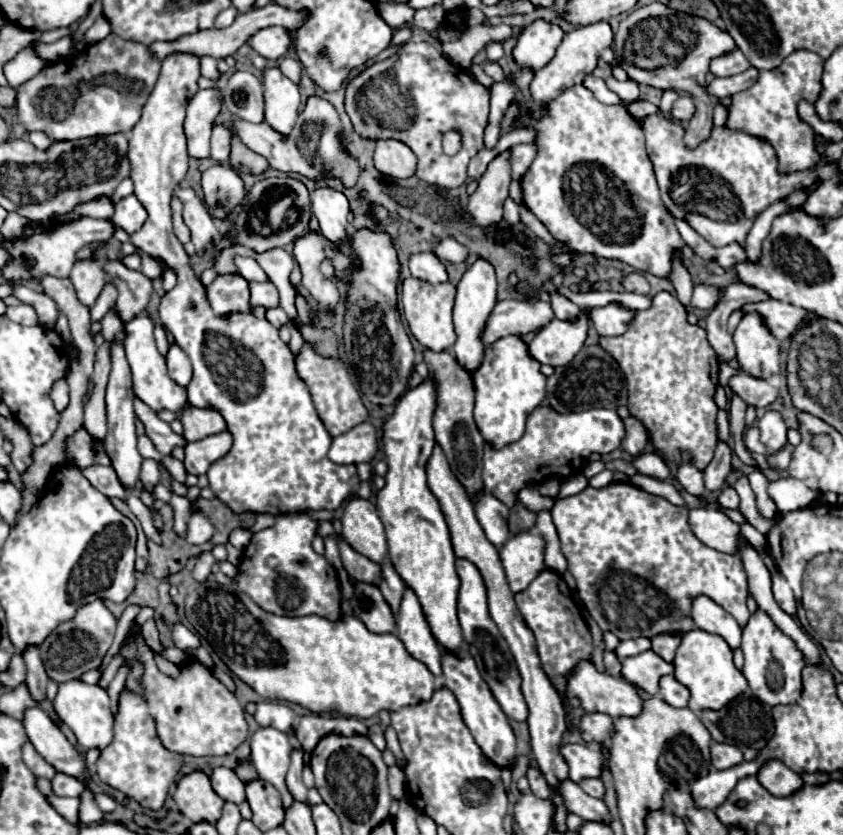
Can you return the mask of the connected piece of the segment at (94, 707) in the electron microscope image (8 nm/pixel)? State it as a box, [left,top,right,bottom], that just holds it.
[52,679,114,749]

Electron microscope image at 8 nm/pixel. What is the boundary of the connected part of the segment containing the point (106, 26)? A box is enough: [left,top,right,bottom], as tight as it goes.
[86,17,110,43]

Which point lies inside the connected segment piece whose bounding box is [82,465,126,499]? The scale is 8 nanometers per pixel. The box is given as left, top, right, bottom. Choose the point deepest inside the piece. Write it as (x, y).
(102, 477)

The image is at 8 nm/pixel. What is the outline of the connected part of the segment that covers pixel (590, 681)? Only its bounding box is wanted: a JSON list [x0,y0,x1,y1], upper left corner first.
[566,661,644,719]

